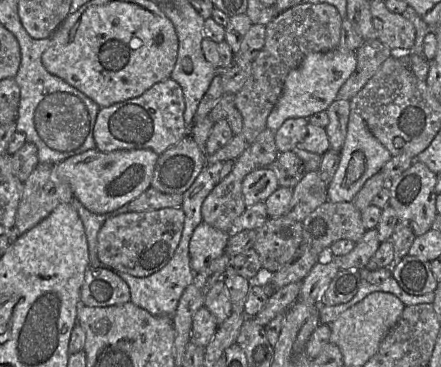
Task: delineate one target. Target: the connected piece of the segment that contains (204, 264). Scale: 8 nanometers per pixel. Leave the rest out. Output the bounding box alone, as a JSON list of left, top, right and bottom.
[189,222,230,273]

